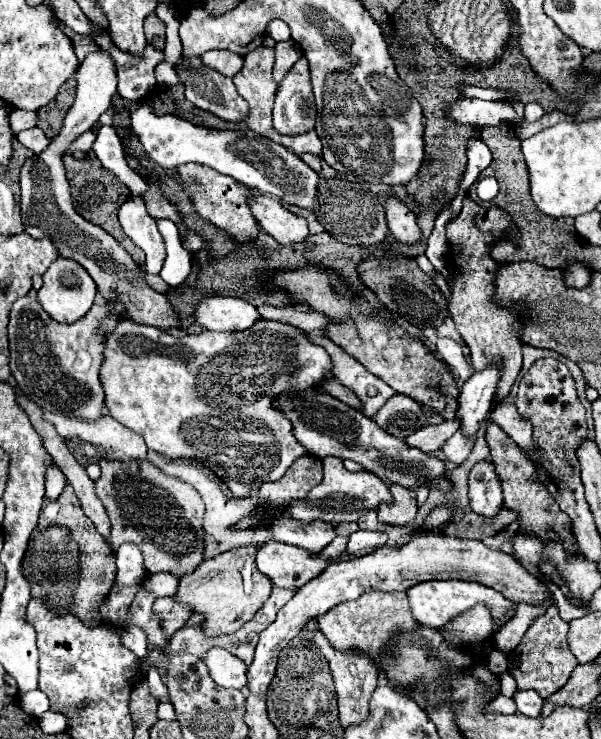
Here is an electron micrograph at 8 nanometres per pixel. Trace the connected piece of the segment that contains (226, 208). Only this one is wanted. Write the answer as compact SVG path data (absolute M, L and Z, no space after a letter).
M184 164L184 166L176 168L176 180L182 186L182 190L188 194L188 198L200 218L204 218L212 226L228 232L232 236L232 240L236 240L240 244L256 242L262 228L260 228L260 224L256 224L256 218L252 216L252 208L248 202L248 198L254 196L256 190L252 190L246 184L240 184L240 182L232 180L230 176L224 176L208 166L202 166L202 164Z

